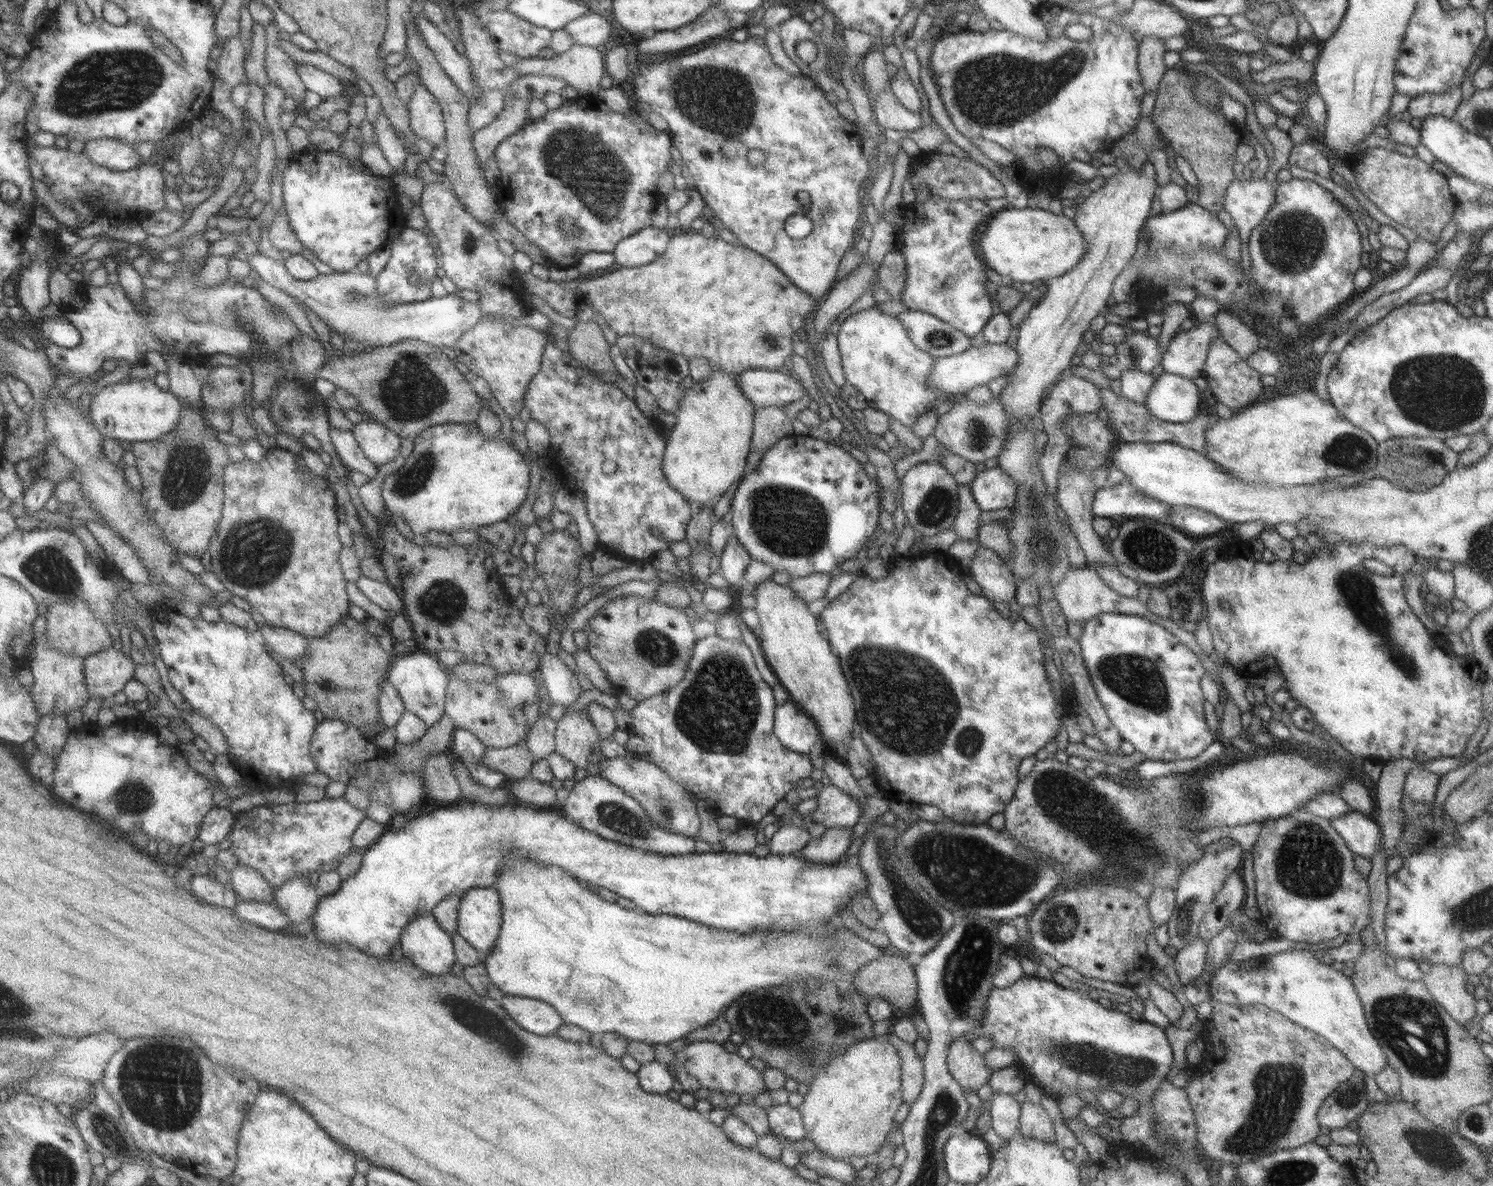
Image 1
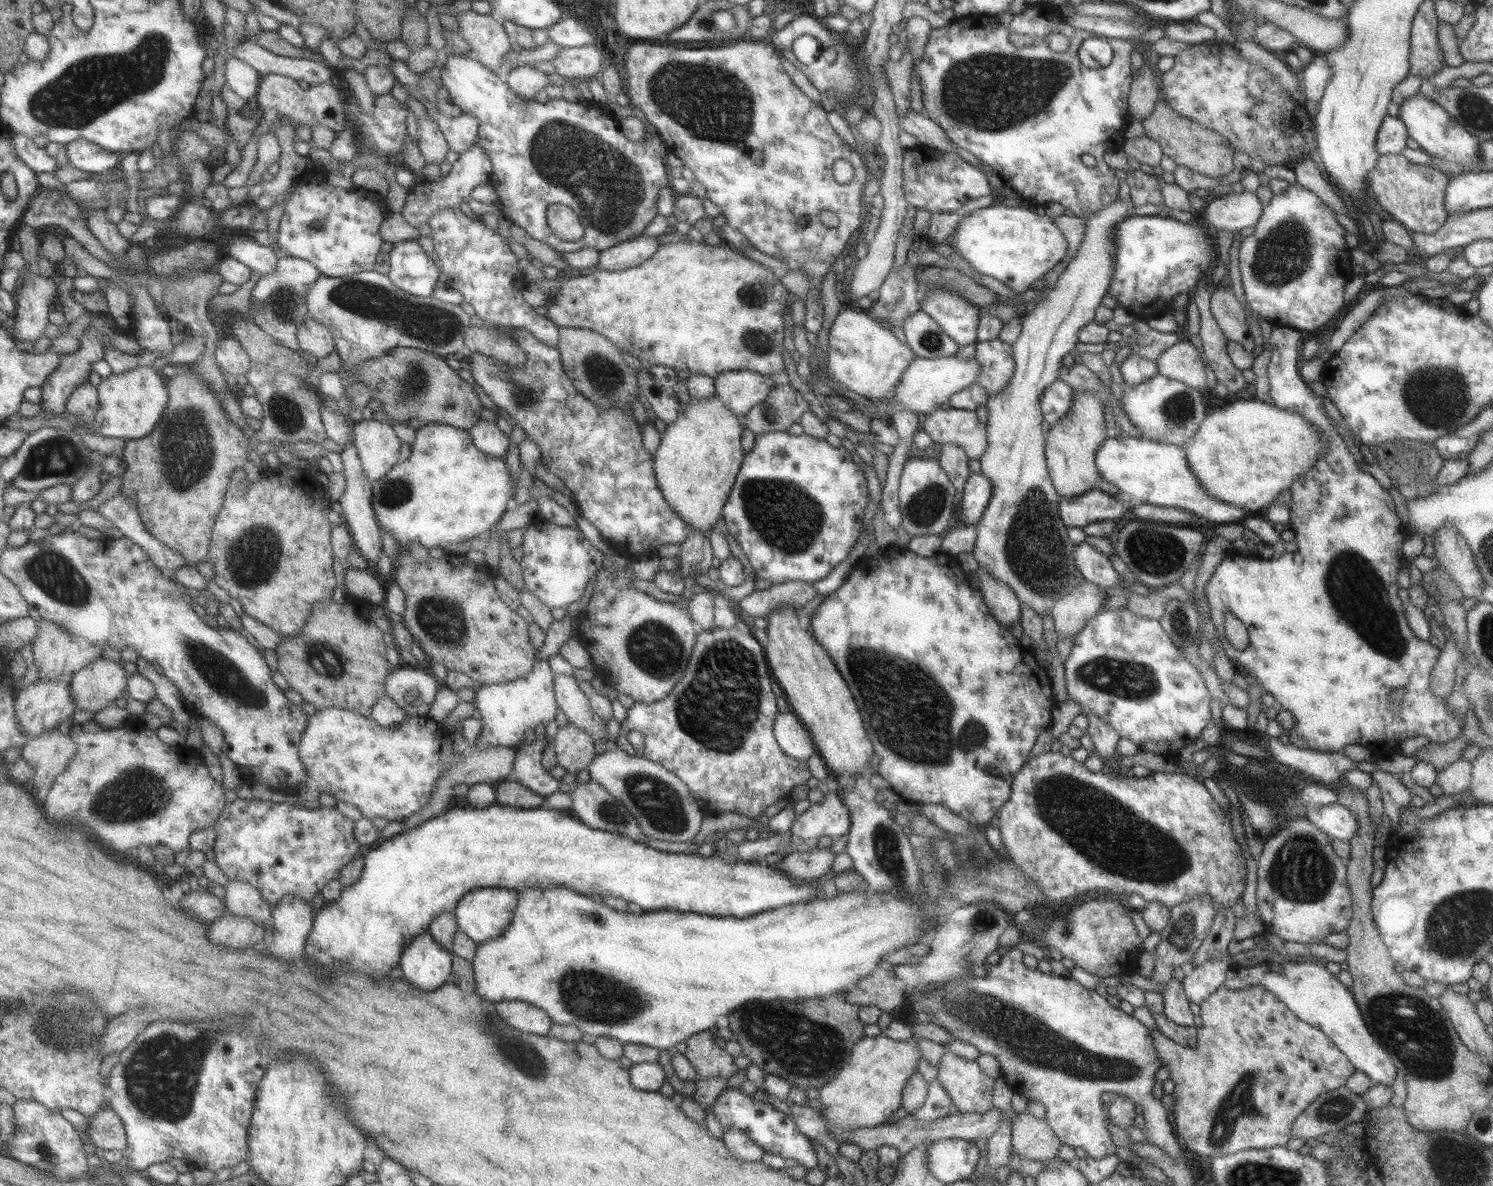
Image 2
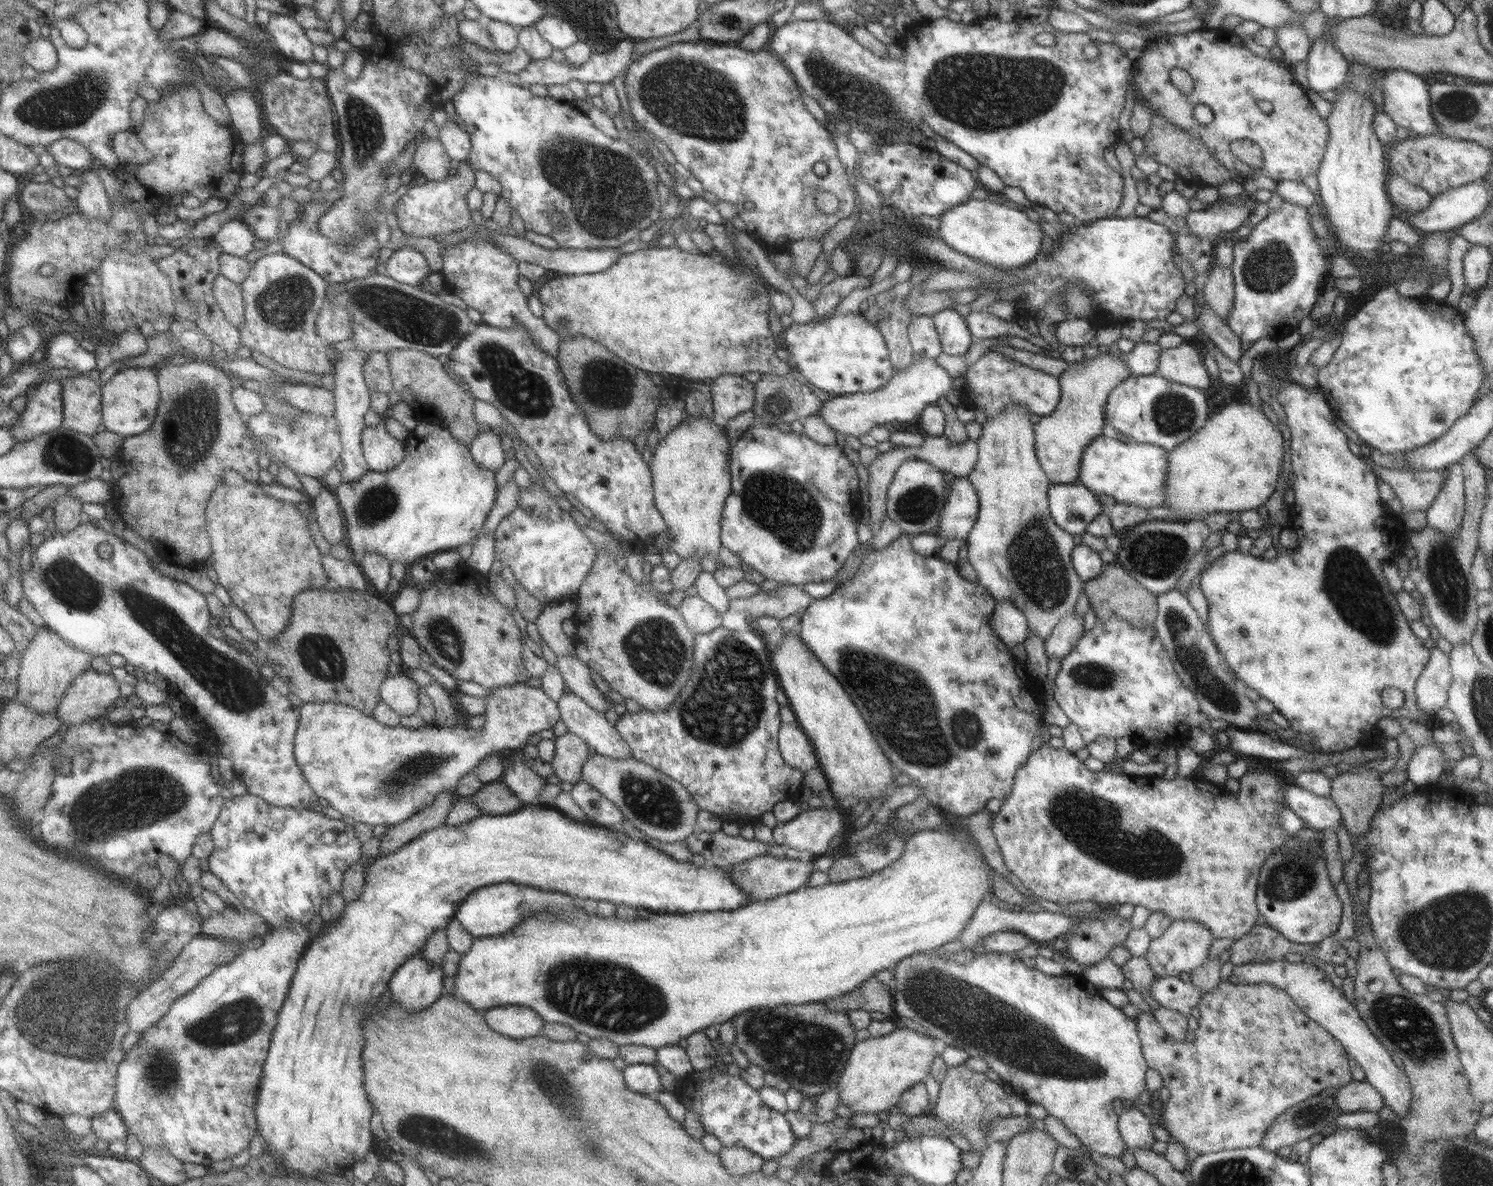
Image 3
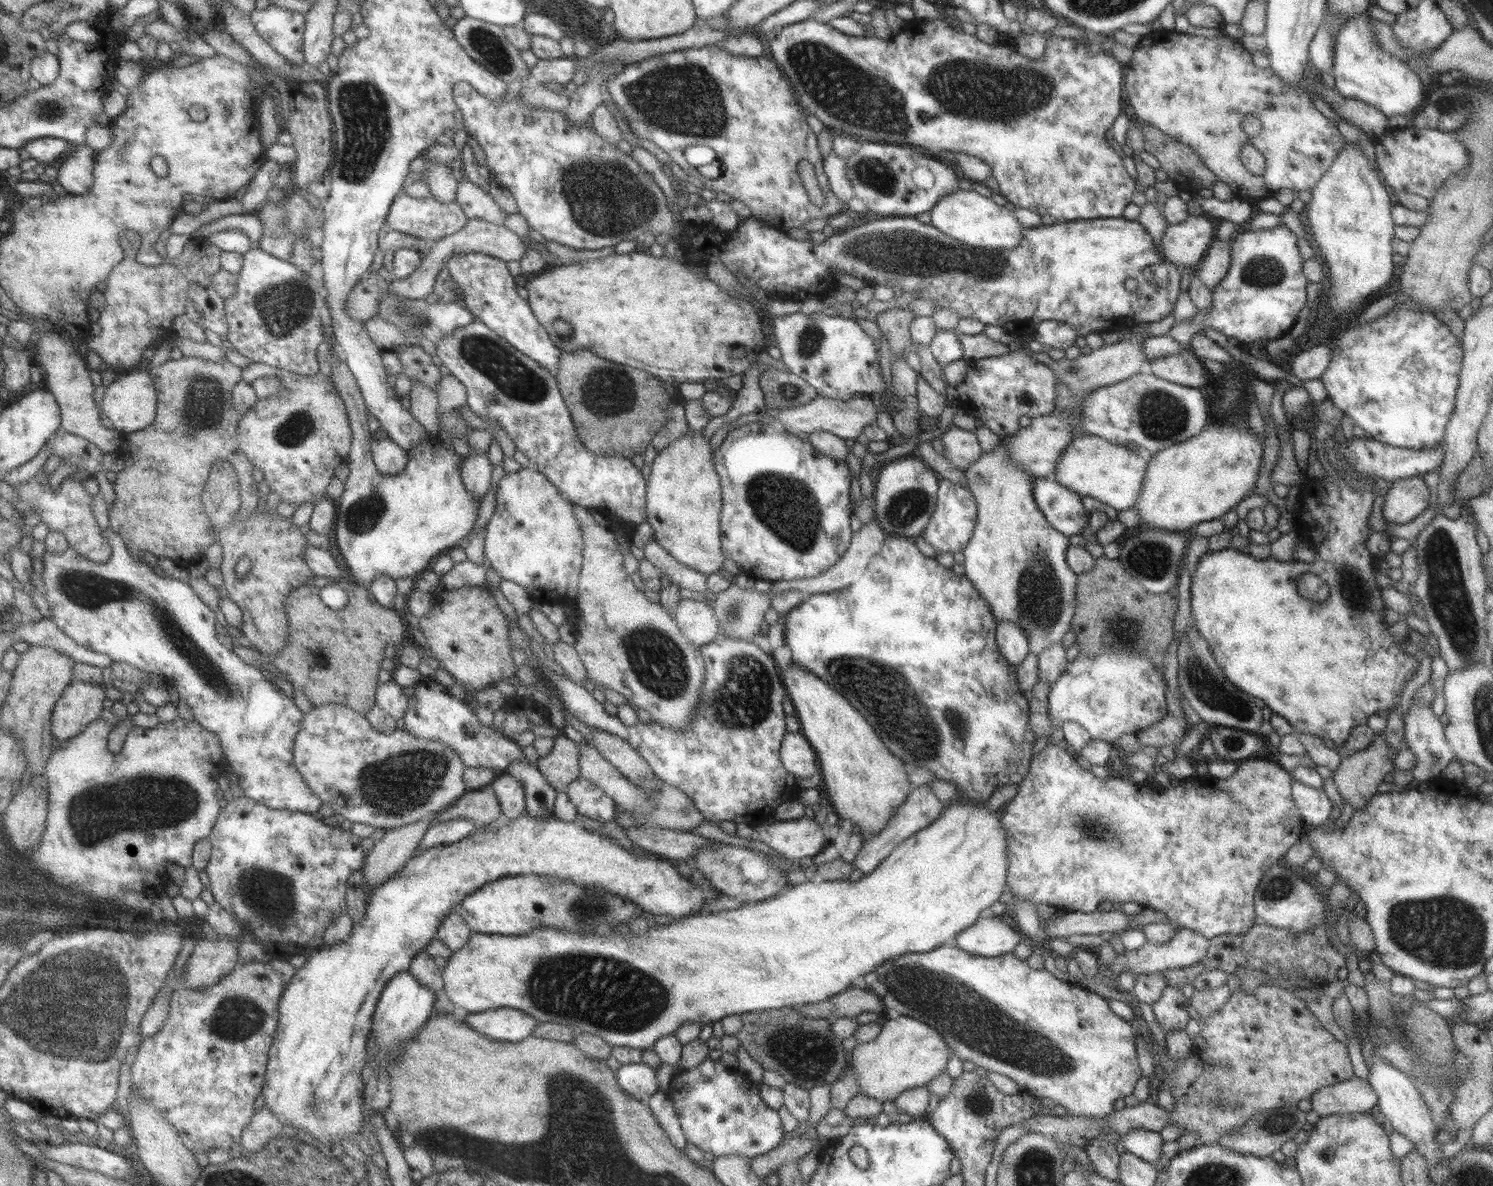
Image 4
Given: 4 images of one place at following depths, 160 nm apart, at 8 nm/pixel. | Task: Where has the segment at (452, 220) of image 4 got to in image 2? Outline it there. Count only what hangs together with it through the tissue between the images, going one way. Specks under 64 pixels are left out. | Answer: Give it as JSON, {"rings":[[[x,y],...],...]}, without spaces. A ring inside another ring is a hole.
{"rings":[[[475,141],[469,150],[459,155],[450,168],[446,168],[445,178],[442,181],[421,181],[408,191],[402,210],[405,220],[411,226],[420,228],[427,226],[432,216],[444,209],[461,208],[463,201],[467,203],[471,199],[471,190],[480,184],[487,183],[491,173],[491,162]]]}

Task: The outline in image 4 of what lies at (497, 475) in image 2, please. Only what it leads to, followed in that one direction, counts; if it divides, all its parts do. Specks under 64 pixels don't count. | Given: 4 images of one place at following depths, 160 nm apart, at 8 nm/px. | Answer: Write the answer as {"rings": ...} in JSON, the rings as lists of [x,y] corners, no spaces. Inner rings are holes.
{"rings":[[[326,338],[326,346],[332,364],[332,380],[346,402],[354,428],[354,443],[350,458],[347,460],[349,477],[345,489],[338,500],[338,515],[336,516],[336,541],[338,550],[346,562],[355,583],[369,587],[384,574],[396,581],[400,578],[418,578],[423,572],[431,568],[433,561],[440,555],[451,551],[460,544],[475,524],[479,502],[466,491],[461,474],[464,456],[453,448],[445,447],[437,435],[431,440],[424,440],[413,452],[409,452],[410,459],[403,476],[393,476],[379,472],[374,461],[372,451],[372,430],[369,422],[369,409],[363,399],[354,372],[349,368],[338,341]]]}

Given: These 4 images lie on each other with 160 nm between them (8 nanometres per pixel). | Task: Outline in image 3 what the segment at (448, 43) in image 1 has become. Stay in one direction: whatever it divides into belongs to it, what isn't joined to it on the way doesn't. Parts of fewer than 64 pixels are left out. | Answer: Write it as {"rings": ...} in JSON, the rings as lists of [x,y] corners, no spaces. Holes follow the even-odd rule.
{"rings":[[[478,73],[472,74],[464,82],[464,87],[458,92],[452,103],[455,106],[455,112],[463,120],[463,124],[465,124],[465,128],[469,133],[471,145],[467,158],[469,166],[473,170],[484,170],[499,181],[501,187],[500,196],[508,202],[510,208],[517,210],[523,221],[525,230],[531,230],[531,232],[549,236],[549,238],[553,238],[557,245],[563,249],[617,249],[619,246],[629,242],[629,240],[637,238],[641,230],[645,230],[645,228],[656,224],[662,208],[662,202],[656,188],[659,180],[664,179],[663,174],[653,170],[653,167],[647,163],[647,159],[644,159],[635,151],[635,147],[633,149],[633,147],[627,145],[624,141],[618,138],[613,139],[599,131],[593,126],[591,119],[585,113],[581,112],[580,109],[573,107],[573,105],[553,100],[548,96],[535,96],[525,86],[513,85],[509,81],[505,83],[495,77],[488,77]],[[554,212],[560,212],[562,214],[562,220],[564,220],[562,227],[554,227],[552,225],[550,216]]]}

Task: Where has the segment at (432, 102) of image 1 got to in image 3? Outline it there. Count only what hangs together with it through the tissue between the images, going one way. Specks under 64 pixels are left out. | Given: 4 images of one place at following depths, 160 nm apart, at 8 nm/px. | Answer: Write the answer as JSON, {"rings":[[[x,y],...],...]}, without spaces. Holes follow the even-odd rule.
{"rings":[[[425,137],[419,142],[414,167],[417,173],[424,174],[429,181],[447,180],[454,172],[451,157],[440,137]]]}

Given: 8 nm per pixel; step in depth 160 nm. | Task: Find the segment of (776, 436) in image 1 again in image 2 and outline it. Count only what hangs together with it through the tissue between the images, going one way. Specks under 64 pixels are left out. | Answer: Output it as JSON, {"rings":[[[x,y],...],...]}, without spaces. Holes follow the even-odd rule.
{"rings":[[[777,384],[767,398],[752,406],[742,417],[744,426],[754,435],[764,432],[786,431],[797,422],[809,404],[790,384]]]}

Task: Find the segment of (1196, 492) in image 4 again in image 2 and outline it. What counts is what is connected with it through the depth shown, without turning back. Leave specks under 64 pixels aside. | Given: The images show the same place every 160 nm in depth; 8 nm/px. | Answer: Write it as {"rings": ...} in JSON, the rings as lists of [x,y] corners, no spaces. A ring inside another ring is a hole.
{"rings":[[[1237,400],[1226,404],[1225,406],[1215,410],[1212,414],[1207,414],[1201,421],[1199,428],[1192,435],[1193,443],[1184,449],[1185,460],[1188,467],[1191,469],[1192,475],[1199,481],[1200,487],[1212,498],[1216,498],[1221,502],[1238,506],[1239,508],[1247,508],[1251,513],[1259,511],[1271,504],[1282,491],[1285,491],[1290,486],[1290,482],[1299,476],[1307,467],[1310,467],[1326,451],[1326,440],[1322,438],[1322,434],[1304,420],[1304,418],[1294,410],[1284,410],[1275,405],[1268,405],[1257,400]]]}

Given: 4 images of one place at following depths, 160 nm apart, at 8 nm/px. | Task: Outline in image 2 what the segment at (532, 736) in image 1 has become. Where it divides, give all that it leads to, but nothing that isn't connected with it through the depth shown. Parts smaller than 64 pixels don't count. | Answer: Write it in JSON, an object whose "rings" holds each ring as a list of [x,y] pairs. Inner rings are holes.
{"rings":[[[545,734],[542,738],[535,738],[531,743],[523,743],[515,754],[513,772],[505,780],[515,781],[543,798],[558,791],[559,780],[552,778],[540,764],[541,754],[552,744]]]}

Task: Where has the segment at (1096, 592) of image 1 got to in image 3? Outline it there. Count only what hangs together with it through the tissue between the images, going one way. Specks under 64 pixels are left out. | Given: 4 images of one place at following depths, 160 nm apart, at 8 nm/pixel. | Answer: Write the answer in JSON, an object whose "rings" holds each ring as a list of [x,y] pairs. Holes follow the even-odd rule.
{"rings":[[[1070,612],[1064,616],[1044,640],[1046,658],[1065,658],[1077,644],[1083,632],[1083,619]]]}

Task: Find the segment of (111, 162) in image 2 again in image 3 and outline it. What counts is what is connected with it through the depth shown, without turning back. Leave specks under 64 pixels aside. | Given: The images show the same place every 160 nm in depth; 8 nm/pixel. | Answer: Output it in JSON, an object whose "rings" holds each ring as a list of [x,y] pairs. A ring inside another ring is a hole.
{"rings":[[[58,140],[47,146],[47,150],[54,156],[57,165],[66,166],[77,173],[90,169],[95,166],[95,162],[99,162],[89,149],[77,140]]]}

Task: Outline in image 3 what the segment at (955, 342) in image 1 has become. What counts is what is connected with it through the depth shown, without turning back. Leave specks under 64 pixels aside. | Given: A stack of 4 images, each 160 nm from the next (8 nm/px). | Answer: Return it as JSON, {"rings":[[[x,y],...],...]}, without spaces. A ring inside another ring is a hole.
{"rings":[[[931,316],[911,318],[907,328],[907,336],[912,352],[916,352],[921,357],[934,359],[941,354],[939,335],[934,328]]]}

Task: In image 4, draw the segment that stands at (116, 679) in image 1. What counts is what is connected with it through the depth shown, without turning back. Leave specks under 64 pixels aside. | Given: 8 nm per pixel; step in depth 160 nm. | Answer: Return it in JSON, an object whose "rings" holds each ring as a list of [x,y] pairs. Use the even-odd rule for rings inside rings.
{"rings":[[[75,680],[58,700],[52,716],[53,734],[61,744],[83,733],[91,723],[101,719],[107,698],[102,683]]]}

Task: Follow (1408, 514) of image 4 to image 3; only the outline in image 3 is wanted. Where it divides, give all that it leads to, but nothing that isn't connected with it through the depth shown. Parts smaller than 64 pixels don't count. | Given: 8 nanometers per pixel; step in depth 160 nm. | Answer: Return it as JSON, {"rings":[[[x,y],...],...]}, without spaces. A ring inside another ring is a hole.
{"rings":[[[1364,460],[1369,468],[1376,470],[1379,476],[1393,490],[1398,498],[1402,514],[1413,510],[1426,511],[1433,502],[1440,484],[1443,482],[1442,469],[1440,470],[1401,470],[1382,468]]]}

